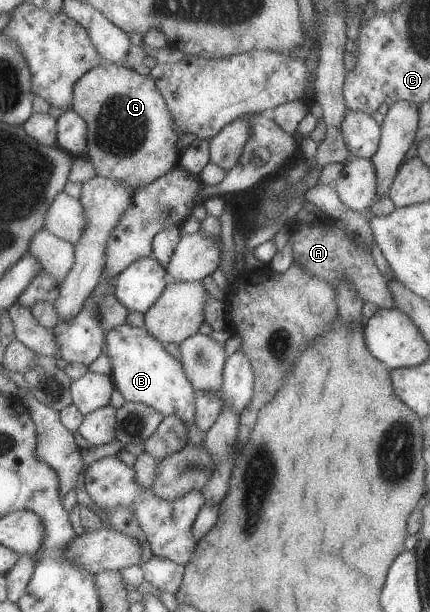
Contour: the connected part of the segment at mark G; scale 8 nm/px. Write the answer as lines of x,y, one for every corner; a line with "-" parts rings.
103,62
91,68
79,77
71,94
71,109
84,120
87,130
87,158
95,169
97,177
103,177
121,184
127,184
135,190
143,187
155,178
178,165
180,152
175,148
179,135
171,122
171,114
152,78
140,75
133,68
115,66

